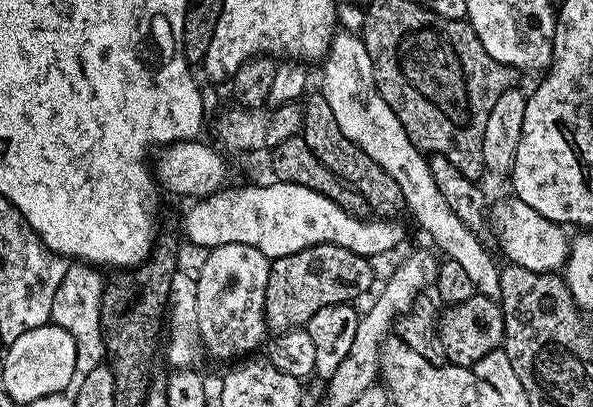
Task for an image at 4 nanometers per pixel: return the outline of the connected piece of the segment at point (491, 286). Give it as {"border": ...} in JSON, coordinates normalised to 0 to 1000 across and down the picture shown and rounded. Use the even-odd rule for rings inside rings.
{"border":[[[568,81],[558,93],[558,115],[553,120],[545,162],[545,214],[541,229],[548,248],[555,248],[555,268],[562,268],[562,287],[568,287],[568,317],[595,356],[602,356],[663,445],[669,445],[669,464],[676,464],[685,516],[693,516],[696,536],[707,545],[713,568],[727,575],[727,587],[749,619],[755,636],[769,636],[784,661],[791,690],[798,690],[803,717],[823,725],[831,737],[841,735],[843,649],[835,649],[826,622],[821,619],[821,597],[806,587],[794,565],[757,514],[757,501],[744,484],[737,452],[730,445],[730,425],[717,388],[715,373],[696,356],[696,346],[676,307],[676,297],[656,258],[641,238],[632,214],[632,192],[626,167],[626,143],[616,120],[605,86]]]}

